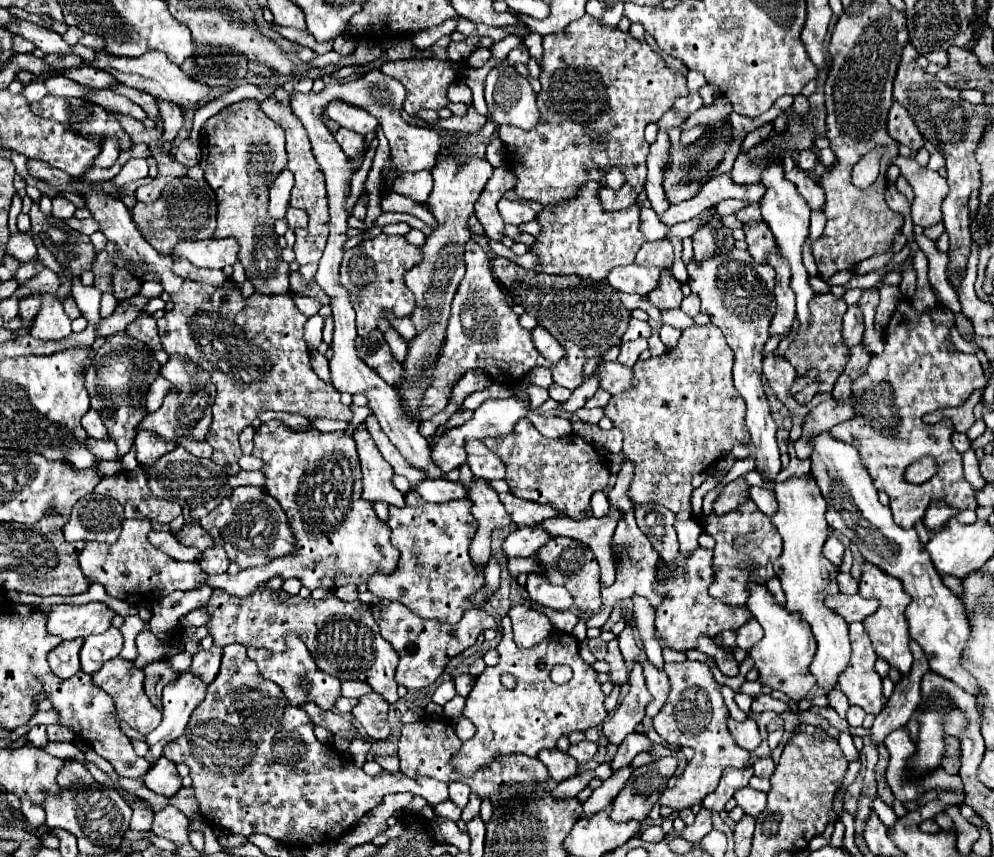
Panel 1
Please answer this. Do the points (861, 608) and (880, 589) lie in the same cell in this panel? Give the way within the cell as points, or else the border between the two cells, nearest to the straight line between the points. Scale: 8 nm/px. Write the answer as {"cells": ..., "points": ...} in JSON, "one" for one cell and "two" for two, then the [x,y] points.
{"cells":"two","points":[[859,593],[864,598],[873,598],[879,602],[878,610],[862,622]]}

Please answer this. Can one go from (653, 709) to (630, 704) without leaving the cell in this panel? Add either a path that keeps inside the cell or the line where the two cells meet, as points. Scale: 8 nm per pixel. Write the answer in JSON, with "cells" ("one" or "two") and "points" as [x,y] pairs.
{"cells":"two","points":[[640,662],[643,666],[643,673],[645,676],[645,681],[648,690],[652,695],[652,701],[646,706],[645,715]]}

